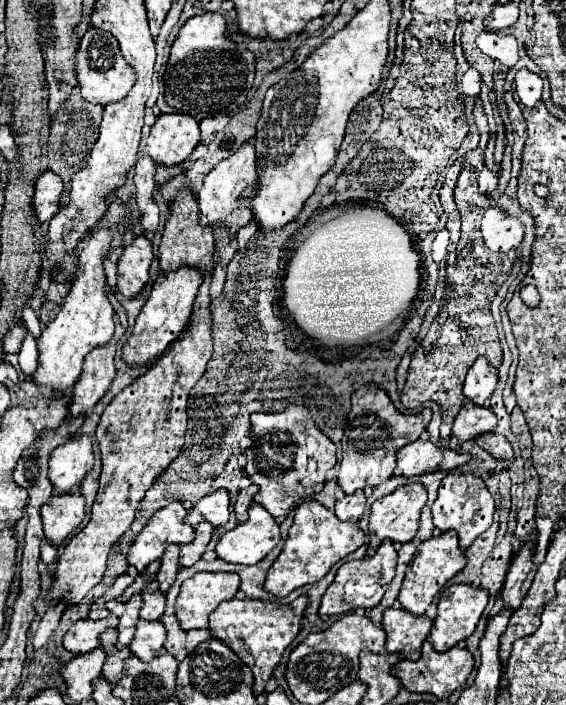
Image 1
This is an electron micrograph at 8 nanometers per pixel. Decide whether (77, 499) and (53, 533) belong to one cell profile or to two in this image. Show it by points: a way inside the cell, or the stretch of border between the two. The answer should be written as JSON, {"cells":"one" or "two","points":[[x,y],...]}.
{"cells":"one","points":[[69,517]]}

